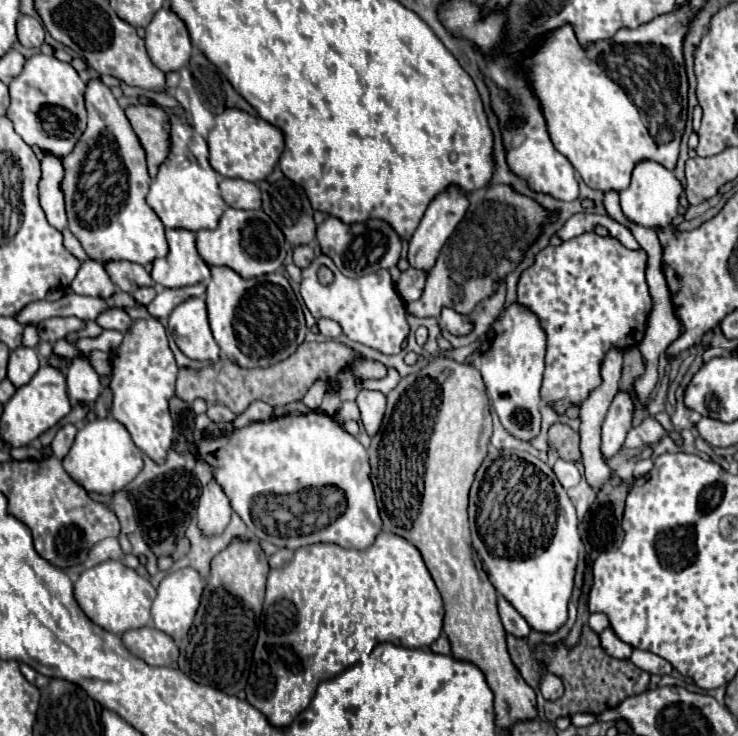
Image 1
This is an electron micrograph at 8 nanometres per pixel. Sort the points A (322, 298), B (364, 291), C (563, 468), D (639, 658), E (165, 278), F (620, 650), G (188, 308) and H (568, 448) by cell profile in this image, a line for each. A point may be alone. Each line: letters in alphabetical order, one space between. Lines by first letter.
A B
C
D
E
F
G
H

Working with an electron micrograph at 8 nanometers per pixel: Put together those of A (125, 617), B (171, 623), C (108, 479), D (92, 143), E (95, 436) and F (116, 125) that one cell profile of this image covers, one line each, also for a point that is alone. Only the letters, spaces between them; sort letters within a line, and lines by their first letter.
A
B
C E
D F

